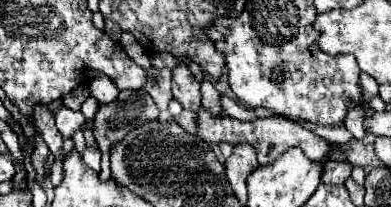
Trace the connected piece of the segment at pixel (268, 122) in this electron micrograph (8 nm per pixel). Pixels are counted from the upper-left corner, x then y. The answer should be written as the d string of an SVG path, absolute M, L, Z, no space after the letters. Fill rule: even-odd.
M205 106L197 112L197 136L201 140L211 142L211 144L217 144L217 146L221 142L229 142L231 146L237 146L241 142L247 142L247 144L251 144L257 150L259 164L261 166L271 164L273 160L277 160L277 156L281 156L291 146L301 148L311 160L327 160L327 152L329 152L329 142L327 140L323 140L315 132L307 130L305 126L301 126L299 122L293 122L289 118L269 116L269 118L257 118L253 122L241 122L237 118L231 118L229 114L213 116Z

